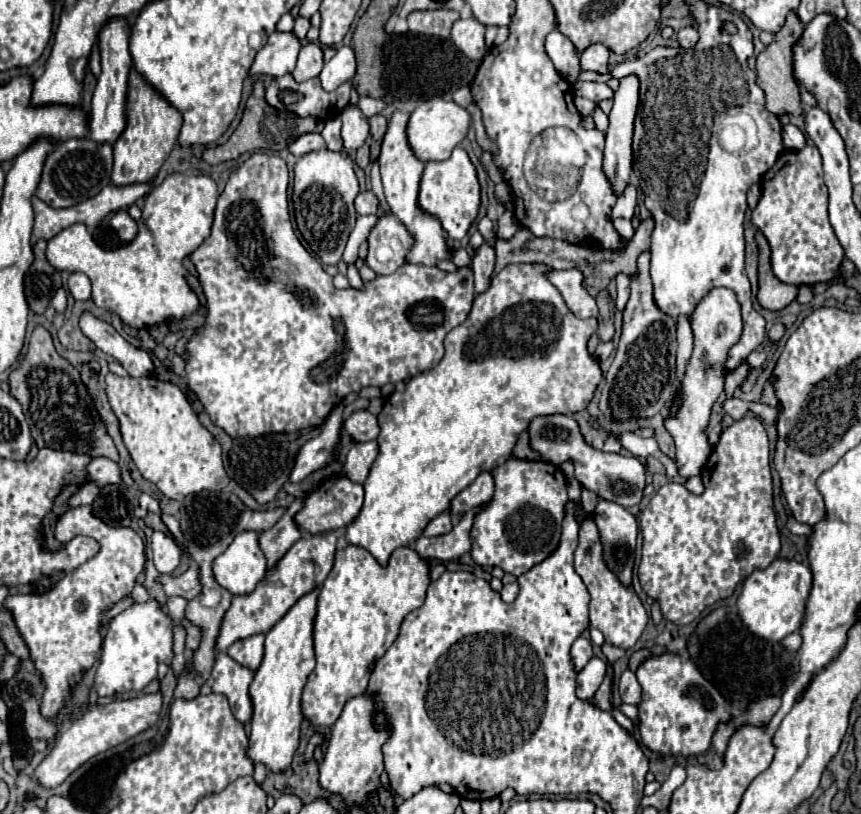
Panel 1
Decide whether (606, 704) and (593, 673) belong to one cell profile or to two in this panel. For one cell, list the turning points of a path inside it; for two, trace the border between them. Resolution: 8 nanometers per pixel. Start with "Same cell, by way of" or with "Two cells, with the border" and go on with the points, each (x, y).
Two cells, with the border (593, 702), (594, 695), (598, 692), (609, 670)

